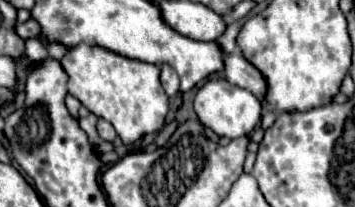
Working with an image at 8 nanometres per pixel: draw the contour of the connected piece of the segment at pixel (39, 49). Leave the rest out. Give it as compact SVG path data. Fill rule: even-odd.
M29 38L29 40L25 42L25 48L27 48L27 50L25 50L25 54L27 54L29 62L34 63L41 61L48 56L47 49L43 44L41 44L41 40L39 40L39 38Z

